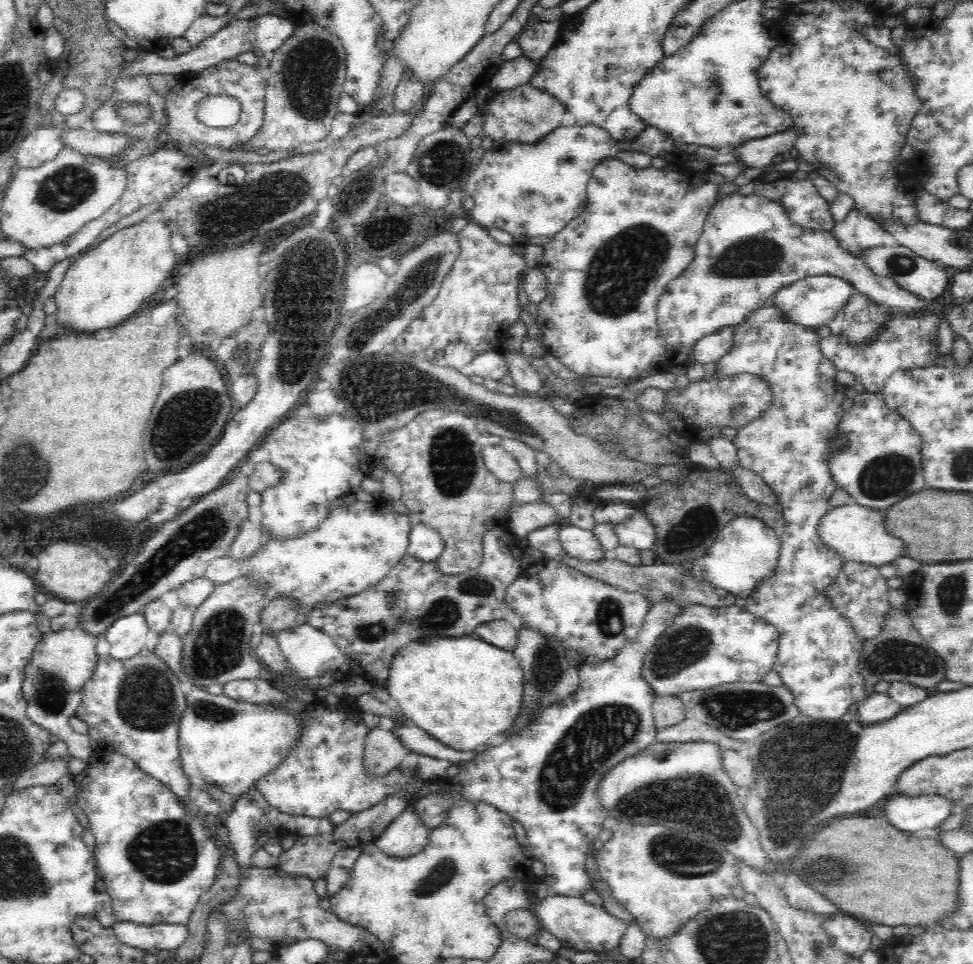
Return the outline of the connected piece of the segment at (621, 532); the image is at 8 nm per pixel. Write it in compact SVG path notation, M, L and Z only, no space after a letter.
M638 507L634 516L626 522L615 522L615 535L620 546L629 546L637 551L653 547L654 529L647 517Z

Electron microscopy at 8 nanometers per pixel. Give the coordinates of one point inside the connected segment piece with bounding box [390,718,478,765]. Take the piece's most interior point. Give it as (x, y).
(415, 739)

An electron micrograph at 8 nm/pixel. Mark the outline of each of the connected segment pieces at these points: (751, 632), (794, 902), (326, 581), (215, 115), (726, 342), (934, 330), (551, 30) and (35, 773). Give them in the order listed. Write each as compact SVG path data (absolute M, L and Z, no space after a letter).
M691 605L682 608L654 646L647 650L641 673L658 696L678 697L722 684L762 683L776 664L778 648L780 635L776 627L748 612L745 607L710 609Z
M787 874L780 889L786 902L794 910L822 915L832 911L840 911L836 910L836 906L832 906L830 902L826 902L820 894L816 894L812 888L808 888L808 885L804 884L797 875L788 876Z
M376 497L373 502L352 504L346 508L334 508L330 516L314 532L296 540L276 542L267 540L260 548L260 554L254 556L250 574L268 581L269 599L286 595L296 599L300 607L307 611L324 601L343 599L364 592L378 584L407 555L409 536L414 528L415 519L406 511L397 511L390 499Z
M228 95L203 96L195 108L196 118L210 129L235 126L242 114L240 101Z
M732 327L720 329L718 333L702 338L693 348L693 363L704 365L710 369L724 356L728 355L733 344L734 330Z
M892 310L886 313L883 322L882 328L879 326L866 343L852 344L848 336L831 334L823 338L819 345L822 355L832 360L837 371L852 374L857 387L869 394L880 394L894 373L928 368L940 356L937 338L941 321L934 312L912 315Z
M530 21L516 40L521 48L521 56L533 61L546 56L559 38L559 22Z
M42 760L38 764L32 766L23 772L12 784L10 784L10 793L22 792L26 788L32 788L36 785L50 786L53 785L59 778L62 778L67 772L68 760L54 760L48 762Z

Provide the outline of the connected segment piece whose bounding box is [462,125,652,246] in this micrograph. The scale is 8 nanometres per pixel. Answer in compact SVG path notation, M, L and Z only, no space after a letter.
M575 125L570 128L562 126L532 144L508 141L502 141L502 144L495 143L490 150L477 154L476 165L462 184L464 195L474 200L474 205L469 210L470 220L474 220L487 230L498 228L512 234L515 243L543 246L584 210L587 203L588 182L592 178L594 168L600 162L616 158L636 170L651 167L651 156L631 149L618 150L616 143L617 141L602 128L592 125L587 127Z

